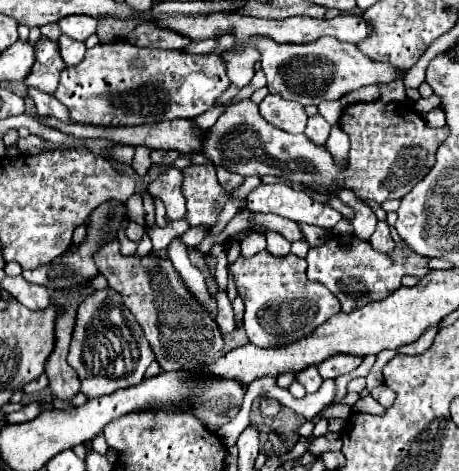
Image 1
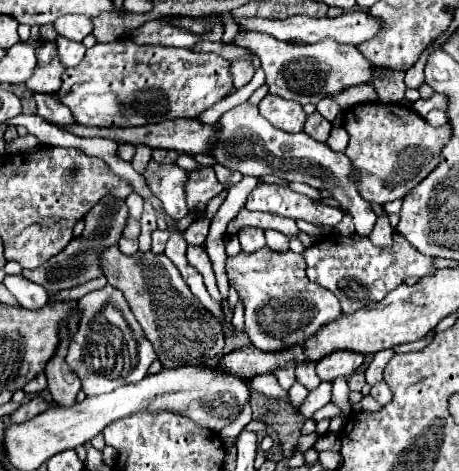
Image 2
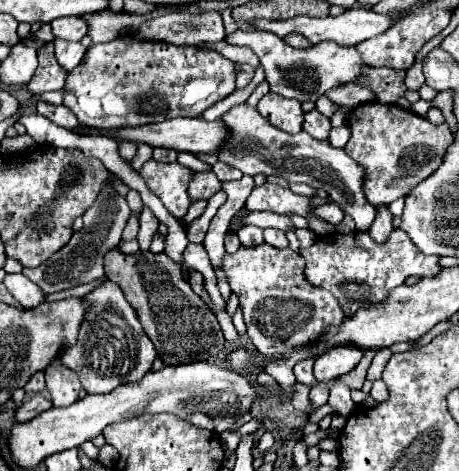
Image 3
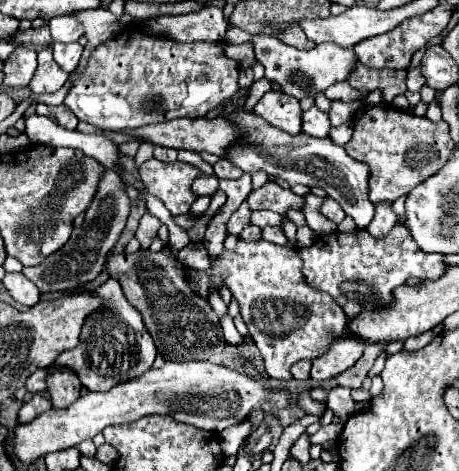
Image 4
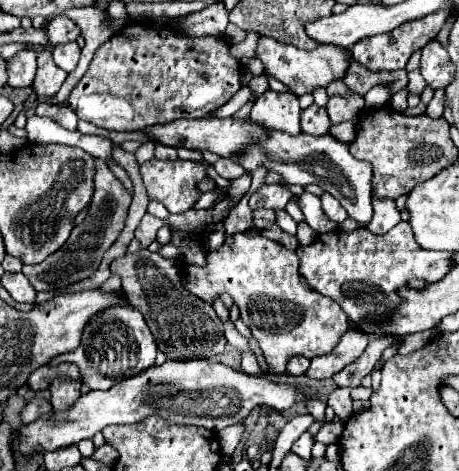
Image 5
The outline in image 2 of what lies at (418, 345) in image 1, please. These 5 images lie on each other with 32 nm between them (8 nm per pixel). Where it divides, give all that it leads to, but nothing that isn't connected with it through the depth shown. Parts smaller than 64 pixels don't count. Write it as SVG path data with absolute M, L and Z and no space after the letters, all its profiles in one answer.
M429 332L426 336L424 336L424 338L421 338L420 340L395 346L393 350L395 351L395 353L420 351L422 350L422 348L425 348L428 344L430 344L432 338L433 336L431 332Z

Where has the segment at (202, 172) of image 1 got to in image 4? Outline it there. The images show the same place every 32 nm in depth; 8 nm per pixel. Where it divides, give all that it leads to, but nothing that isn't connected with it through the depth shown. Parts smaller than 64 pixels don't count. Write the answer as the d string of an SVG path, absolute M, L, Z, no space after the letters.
M200 176L198 180L196 180L196 184L192 184L192 188L194 188L194 192L198 194L198 196L202 196L202 194L214 194L216 190L218 190L218 180L216 180L216 176Z

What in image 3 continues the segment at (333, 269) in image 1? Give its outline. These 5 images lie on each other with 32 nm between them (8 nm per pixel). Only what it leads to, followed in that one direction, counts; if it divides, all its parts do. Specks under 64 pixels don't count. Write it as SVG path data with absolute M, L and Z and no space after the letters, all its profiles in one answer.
M394 228L384 244L374 242L368 232L328 234L316 238L310 248L302 248L300 256L306 260L304 274L310 284L334 294L346 316L356 314L360 308L380 304L388 298L394 286L404 284L406 278L432 278L440 274L440 256L422 254L402 228Z

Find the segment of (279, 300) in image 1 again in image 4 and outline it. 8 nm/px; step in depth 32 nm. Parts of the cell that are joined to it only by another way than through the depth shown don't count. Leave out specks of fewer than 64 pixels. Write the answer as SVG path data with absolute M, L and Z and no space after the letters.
M238 236L238 244L234 250L224 248L224 252L216 258L210 258L210 270L212 274L206 274L202 270L190 270L196 276L188 276L188 284L192 292L196 292L202 298L210 298L212 292L220 292L222 286L226 286L236 302L240 304L240 314L250 330L250 338L256 342L256 346L262 352L262 358L266 362L266 374L272 378L288 380L288 368L292 360L308 358L314 360L316 356L322 356L330 350L330 346L346 332L346 314L344 310L328 296L326 292L314 290L304 282L304 276L300 272L300 256L294 248L278 246L268 240L244 240Z

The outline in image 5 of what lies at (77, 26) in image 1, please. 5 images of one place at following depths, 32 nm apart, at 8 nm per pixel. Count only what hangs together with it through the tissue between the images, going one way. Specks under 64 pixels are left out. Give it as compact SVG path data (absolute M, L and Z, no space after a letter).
M64 15L52 18L52 20L48 22L46 30L48 30L48 42L50 42L52 46L72 42L72 40L76 40L76 38L80 36L80 28L78 28L70 18L66 18Z

